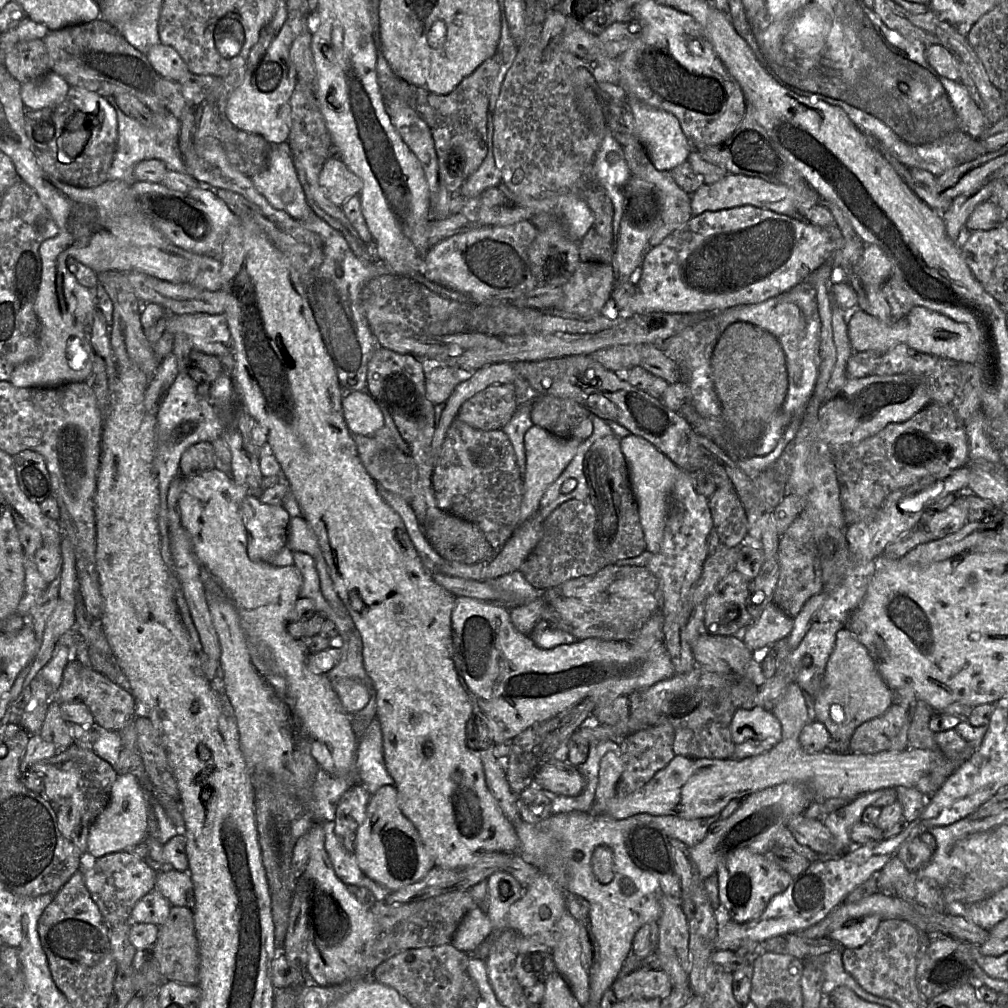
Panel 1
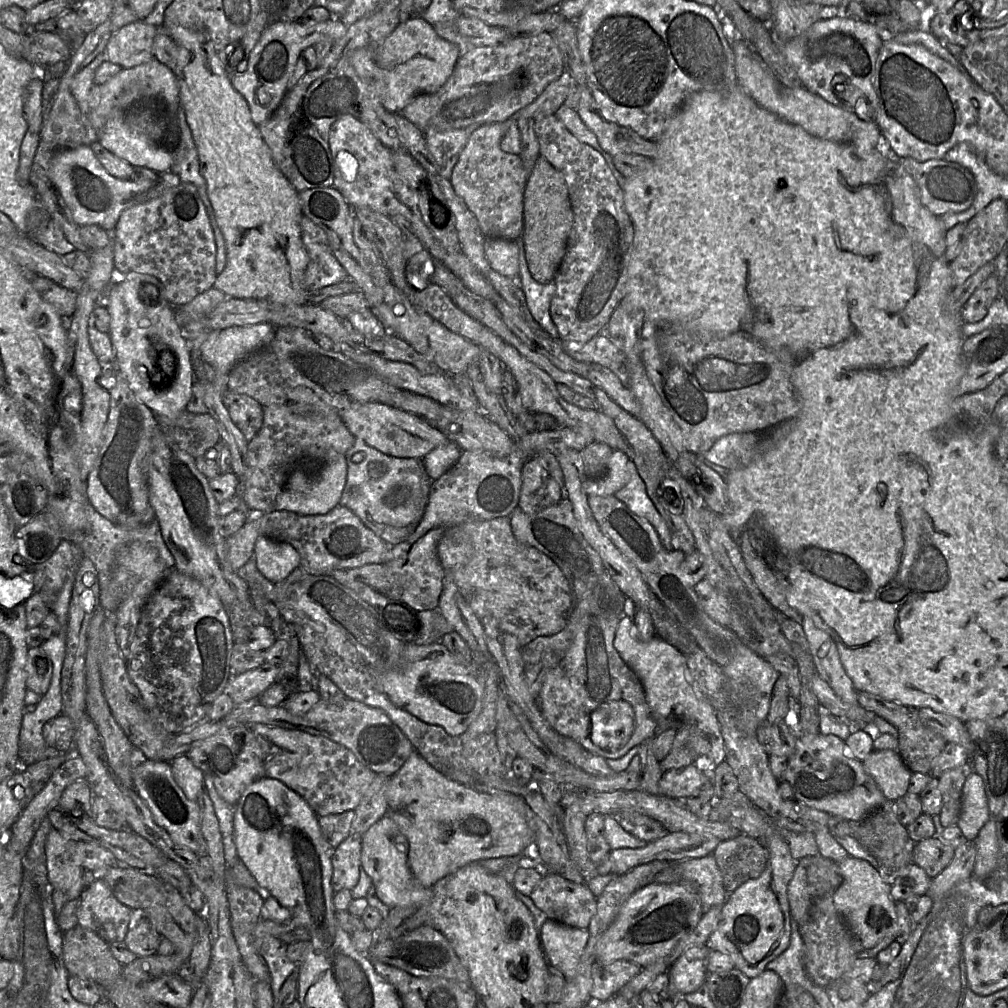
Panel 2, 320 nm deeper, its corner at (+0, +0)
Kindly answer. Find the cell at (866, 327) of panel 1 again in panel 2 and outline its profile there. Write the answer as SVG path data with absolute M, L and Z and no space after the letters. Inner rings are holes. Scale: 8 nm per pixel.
M992 275L974 291L964 304L961 311L964 323L978 323L982 321L999 293L999 279L997 275Z

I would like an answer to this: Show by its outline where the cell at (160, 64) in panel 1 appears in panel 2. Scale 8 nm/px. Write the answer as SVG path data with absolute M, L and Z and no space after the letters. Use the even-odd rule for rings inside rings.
M136 21L112 32L103 51L104 59L131 69L153 59L152 47L157 27Z

